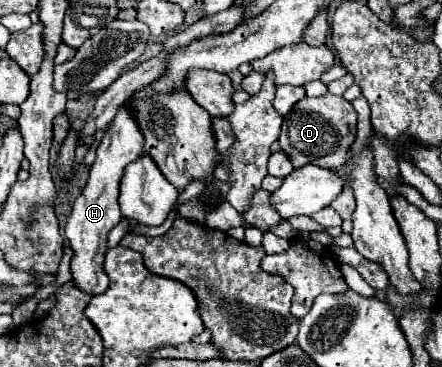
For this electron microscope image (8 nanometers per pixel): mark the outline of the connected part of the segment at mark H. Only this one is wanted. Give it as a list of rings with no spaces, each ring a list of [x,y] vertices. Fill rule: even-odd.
[[[121,105],[115,119],[107,125],[107,131],[97,147],[97,159],[91,167],[89,181],[83,193],[75,199],[73,211],[67,217],[65,225],[65,237],[69,239],[69,245],[73,249],[71,277],[75,281],[75,287],[87,295],[99,295],[109,287],[109,277],[103,269],[103,261],[107,253],[107,235],[121,221],[121,211],[117,203],[119,181],[125,165],[137,161],[141,155],[143,155],[143,135],[139,133],[135,121],[131,121],[131,115],[127,115],[127,107]]]

